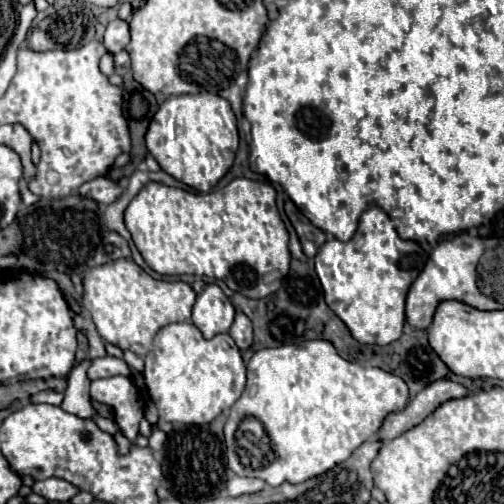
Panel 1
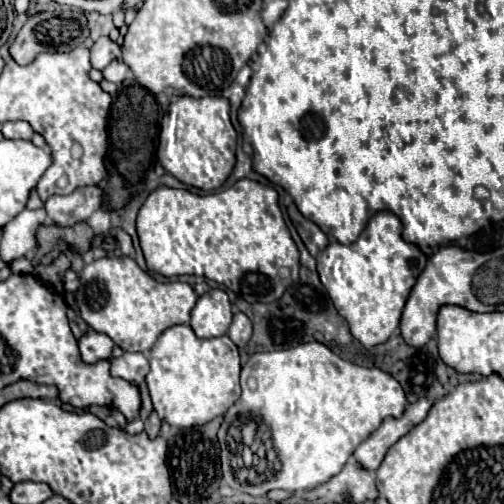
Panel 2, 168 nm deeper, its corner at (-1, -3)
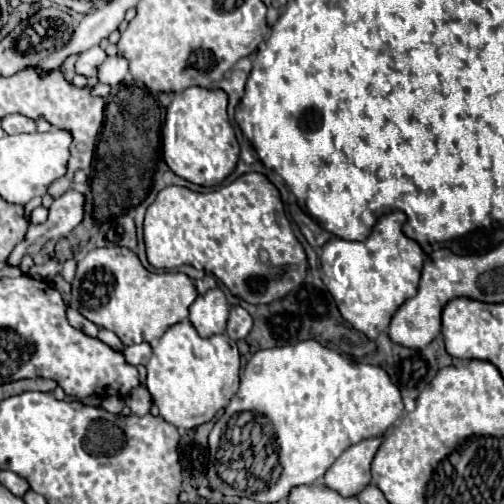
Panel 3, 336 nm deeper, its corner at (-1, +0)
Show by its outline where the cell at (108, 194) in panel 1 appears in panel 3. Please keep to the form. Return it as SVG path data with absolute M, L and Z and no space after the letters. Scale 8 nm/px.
M68 190L60 198L56 198L48 208L50 212L48 220L38 226L36 224L28 226L26 238L14 248L14 252L8 258L8 264L18 266L24 254L30 256L38 254L40 248L46 244L46 240L68 236L84 218L84 204L86 204L86 196L76 190Z

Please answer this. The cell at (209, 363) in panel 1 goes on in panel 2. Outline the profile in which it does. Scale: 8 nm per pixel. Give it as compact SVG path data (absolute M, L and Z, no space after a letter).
M174 325L158 337L148 357L150 371L146 375L146 383L154 411L160 421L172 427L188 429L206 425L214 417L224 415L240 397L240 355L228 335L200 339L194 335L190 325Z

